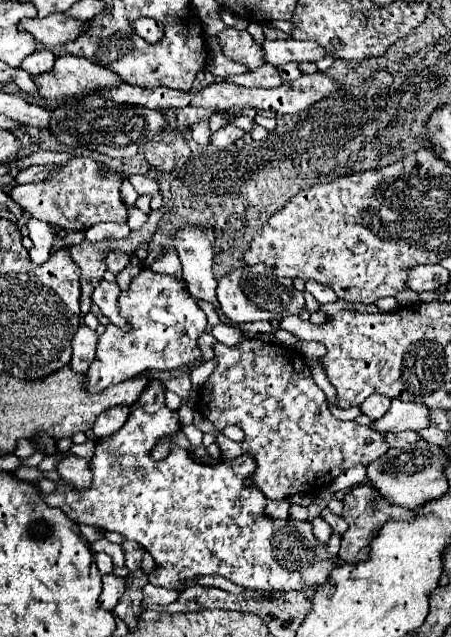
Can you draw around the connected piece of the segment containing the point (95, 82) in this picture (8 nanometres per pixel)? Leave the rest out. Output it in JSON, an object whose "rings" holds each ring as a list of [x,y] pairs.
{"rings":[[[75,55],[57,57],[51,71],[33,79],[41,97],[49,101],[73,95],[83,97],[123,85],[123,79],[119,79],[119,75],[115,75],[113,71],[97,67],[97,63]]]}

